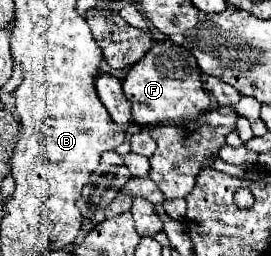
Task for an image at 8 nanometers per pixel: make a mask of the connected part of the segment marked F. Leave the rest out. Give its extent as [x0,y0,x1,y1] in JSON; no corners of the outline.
[122,40,210,128]

